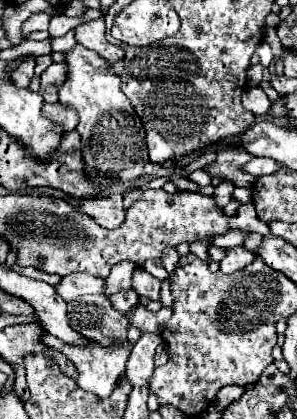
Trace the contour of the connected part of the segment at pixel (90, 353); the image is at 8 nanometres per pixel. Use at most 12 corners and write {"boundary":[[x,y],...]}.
{"boundary":[[49,335],[79,371],[83,391],[107,399],[125,373],[131,347],[73,347]]}

